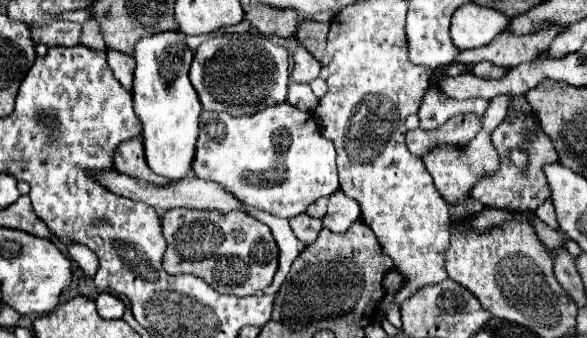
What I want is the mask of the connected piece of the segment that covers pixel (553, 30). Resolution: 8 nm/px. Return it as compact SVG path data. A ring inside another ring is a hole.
M548 24L546 28L540 26L536 32L532 34L514 34L514 32L500 32L490 44L480 46L480 48L472 48L472 50L464 50L456 62L464 62L464 64L476 64L482 60L488 60L496 66L502 68L514 68L522 62L530 62L540 58L540 54L544 54L548 50L548 46L552 44L552 40L562 32L562 26L556 24Z

